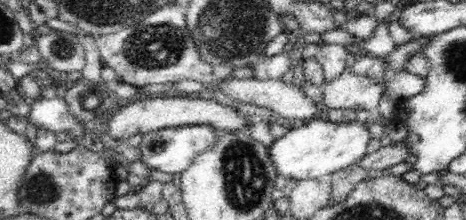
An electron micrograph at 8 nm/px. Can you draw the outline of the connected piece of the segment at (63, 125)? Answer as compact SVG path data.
M59 97L31 101L28 121L55 133L71 132L71 128L80 124L69 111L66 100Z

